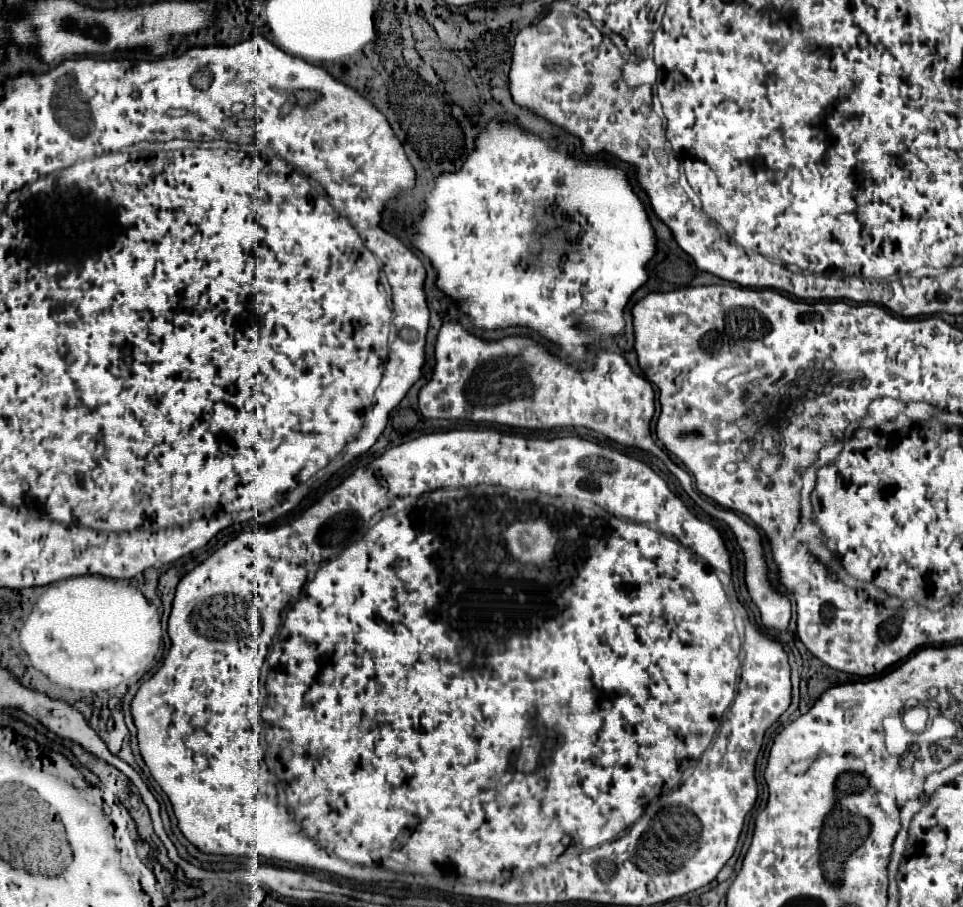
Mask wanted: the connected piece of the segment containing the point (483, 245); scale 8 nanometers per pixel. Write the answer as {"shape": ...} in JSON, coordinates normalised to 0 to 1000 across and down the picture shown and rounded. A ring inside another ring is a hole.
{"shape":[[[510,132],[493,154],[493,165],[485,172],[479,187],[460,192],[452,198],[452,207],[441,221],[441,229],[443,232],[437,245],[429,251],[429,269],[454,295],[454,315],[477,335],[477,340],[491,353],[495,362],[512,364],[526,359],[545,359],[553,366],[560,366],[560,373],[576,377],[580,381],[580,390],[595,399],[603,399],[607,395],[610,379],[620,379],[620,375],[630,373],[630,368],[647,368],[647,340],[653,333],[655,324],[672,311],[670,291],[680,280],[680,258],[664,216],[659,214],[651,192],[645,185],[628,181],[626,176],[597,176],[537,137]]]}

